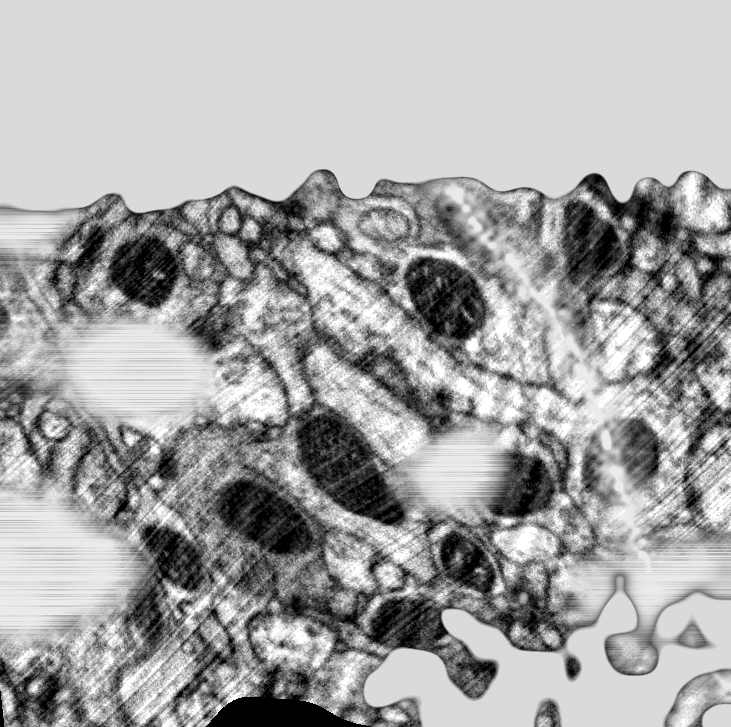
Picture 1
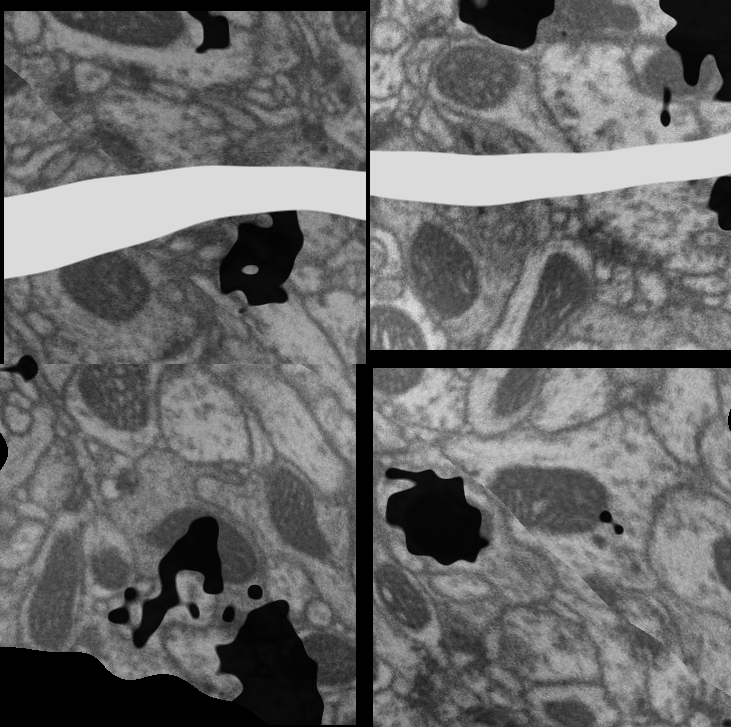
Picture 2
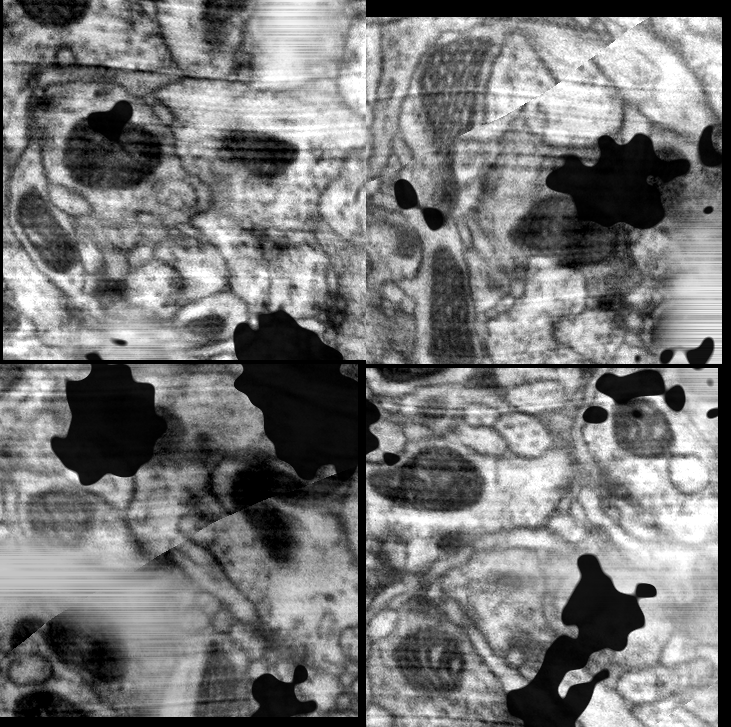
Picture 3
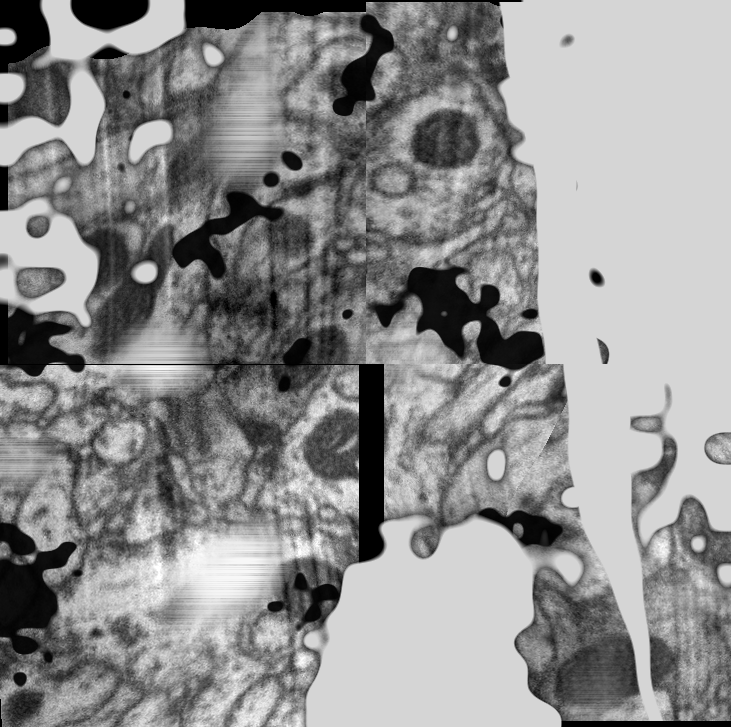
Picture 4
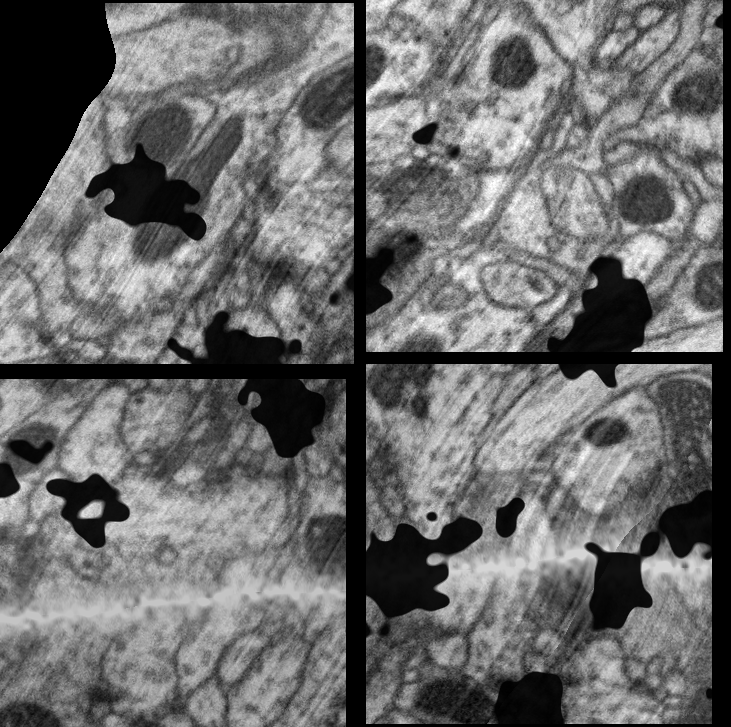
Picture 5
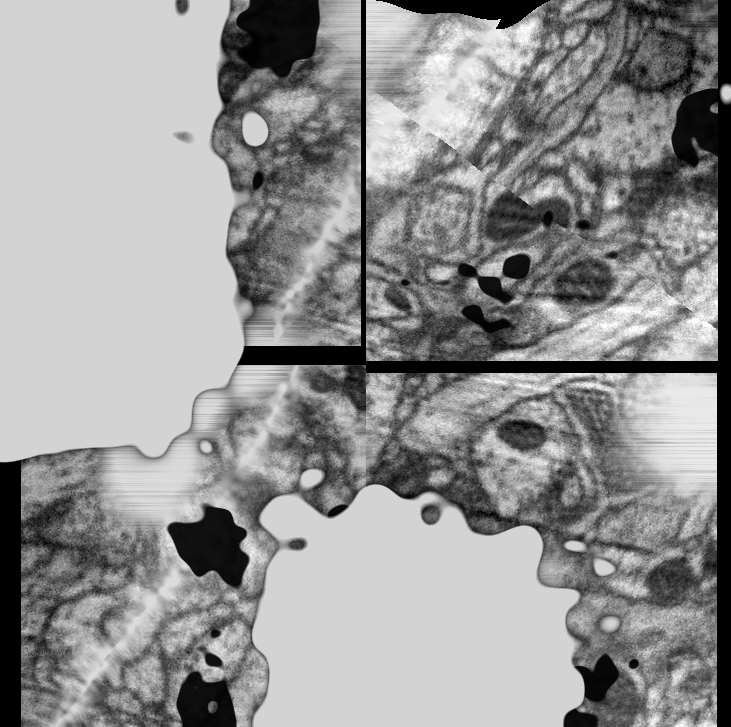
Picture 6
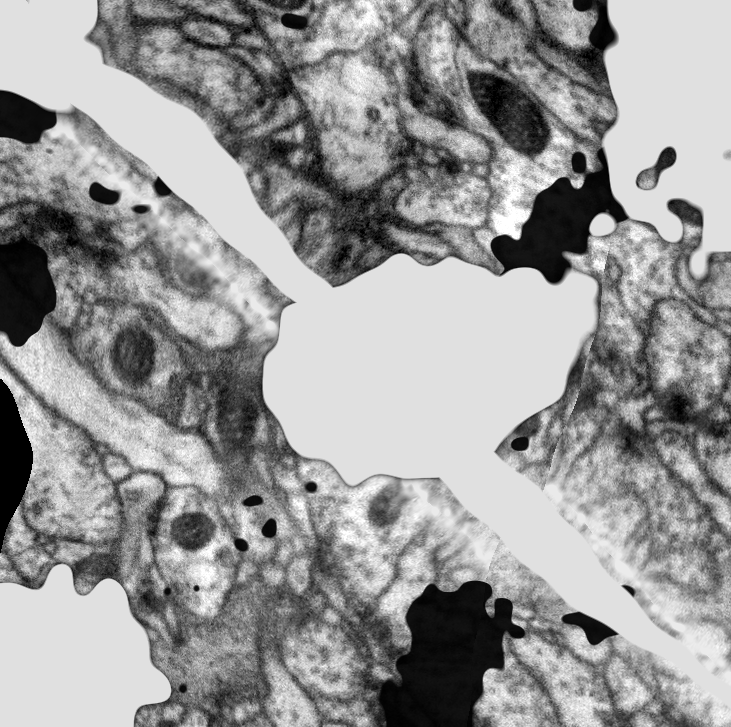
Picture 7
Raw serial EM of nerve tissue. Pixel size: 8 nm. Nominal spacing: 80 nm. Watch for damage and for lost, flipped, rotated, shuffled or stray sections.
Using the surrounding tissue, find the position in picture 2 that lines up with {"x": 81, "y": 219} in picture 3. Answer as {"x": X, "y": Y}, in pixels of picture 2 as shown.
{"x": 430, "y": 579}

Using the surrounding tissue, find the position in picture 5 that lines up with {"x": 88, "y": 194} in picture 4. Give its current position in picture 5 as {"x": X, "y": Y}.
{"x": 168, "y": 67}

